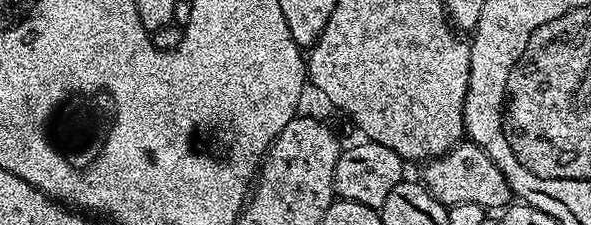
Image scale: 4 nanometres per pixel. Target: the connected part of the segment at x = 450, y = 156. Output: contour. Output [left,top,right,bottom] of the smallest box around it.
[421,142,513,209]

